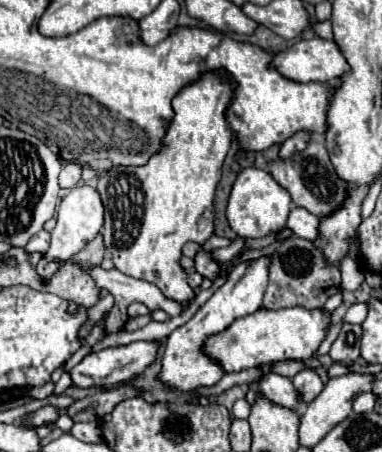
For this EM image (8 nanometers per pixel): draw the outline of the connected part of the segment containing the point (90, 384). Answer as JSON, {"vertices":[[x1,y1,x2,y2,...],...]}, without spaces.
{"vertices":[[131,342,127,346,117,346,117,348,105,348,95,354,87,354,75,368,71,368,71,378,77,388,97,388,105,384,115,384,121,380,129,380,135,374,141,374,147,366,151,366,157,358,161,342]]}

